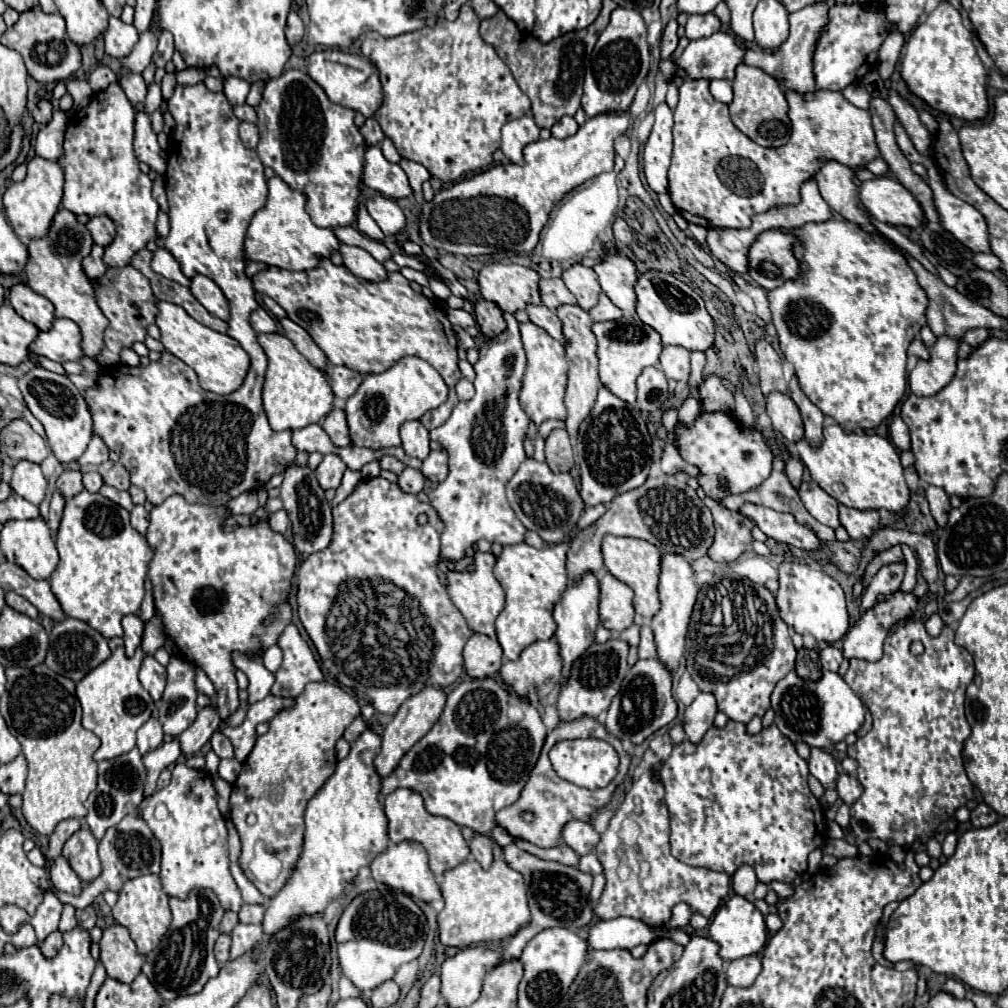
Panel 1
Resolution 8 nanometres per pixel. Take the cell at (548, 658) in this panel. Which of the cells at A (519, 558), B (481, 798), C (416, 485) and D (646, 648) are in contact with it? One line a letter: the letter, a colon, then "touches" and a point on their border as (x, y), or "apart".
A: touches (526, 647)
B: touches (526, 700)
C: apart
D: apart

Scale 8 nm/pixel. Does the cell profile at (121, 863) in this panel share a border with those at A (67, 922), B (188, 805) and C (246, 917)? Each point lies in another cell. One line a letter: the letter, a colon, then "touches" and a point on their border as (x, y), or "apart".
A: touches (71, 904)
B: touches (154, 837)
C: apart

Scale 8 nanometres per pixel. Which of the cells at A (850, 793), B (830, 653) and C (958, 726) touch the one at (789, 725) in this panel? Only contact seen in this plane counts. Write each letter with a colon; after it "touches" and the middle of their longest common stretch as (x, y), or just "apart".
A: apart
B: touches (830, 671)
C: touches (855, 693)

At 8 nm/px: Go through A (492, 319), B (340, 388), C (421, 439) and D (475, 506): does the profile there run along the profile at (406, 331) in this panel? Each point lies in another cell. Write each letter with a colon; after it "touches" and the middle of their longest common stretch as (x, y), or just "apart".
A: apart
B: touches (347, 367)
C: touches (424, 426)
D: touches (448, 417)

